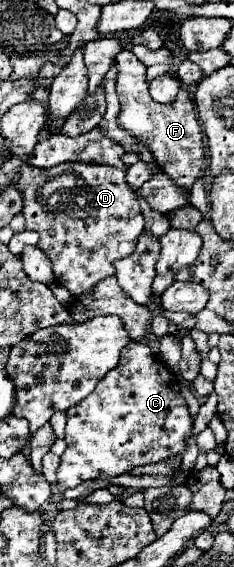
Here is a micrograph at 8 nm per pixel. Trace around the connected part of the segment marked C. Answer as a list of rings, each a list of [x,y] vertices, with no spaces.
[[[130,342],[124,346],[120,364],[110,370],[82,402],[66,410],[66,452],[58,468],[58,482],[64,488],[74,488],[84,480],[102,478],[112,480],[136,466],[156,464],[172,456],[182,456],[186,452],[186,440],[194,432],[194,420],[184,398],[178,392],[178,380],[172,370],[142,342]]]

